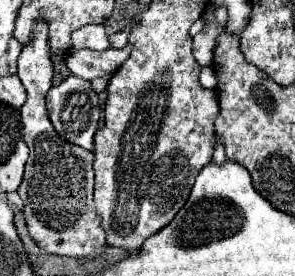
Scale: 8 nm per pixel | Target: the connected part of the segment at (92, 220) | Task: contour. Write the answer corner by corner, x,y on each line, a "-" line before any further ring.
38,22
34,28
34,40
22,50
18,58
18,78
26,88
26,102
20,108
24,132
22,138
28,144
30,156
24,170
24,180
18,190
24,200
24,216
30,238
56,256
74,256
74,258
96,258
108,248
106,234
100,226
100,214
92,202
94,188
94,154
76,144
70,144
54,130
48,110
46,110
46,92
52,86
52,60
50,46
46,40
46,24

